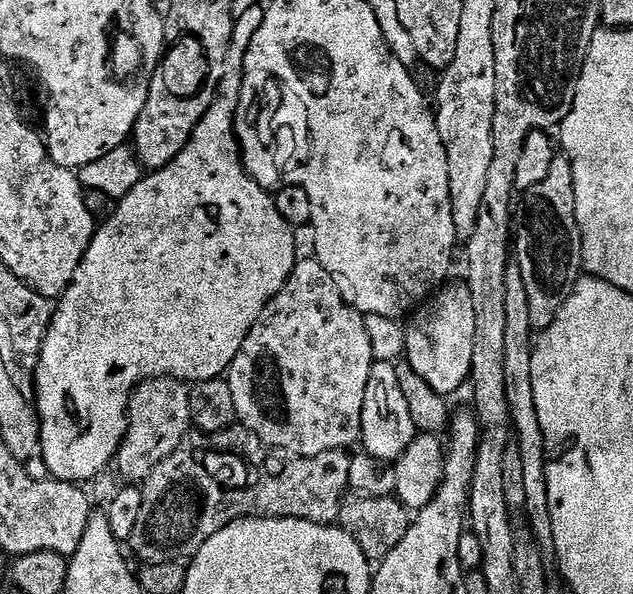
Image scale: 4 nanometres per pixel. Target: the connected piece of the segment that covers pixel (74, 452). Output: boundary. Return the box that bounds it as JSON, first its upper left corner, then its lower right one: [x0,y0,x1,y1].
[35,68,299,483]

